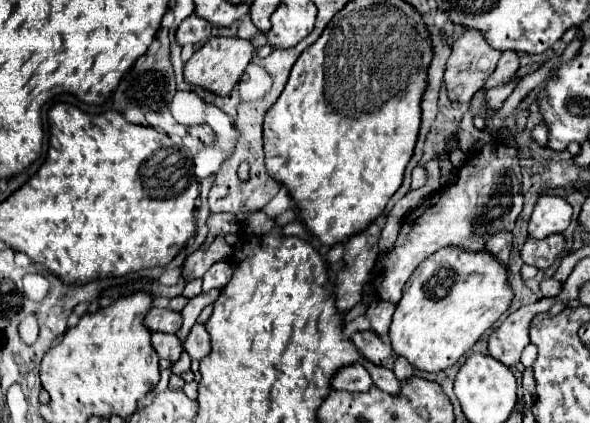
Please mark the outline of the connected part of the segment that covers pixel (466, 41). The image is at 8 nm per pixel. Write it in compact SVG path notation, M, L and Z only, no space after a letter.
M467 30L461 38L457 38L453 42L453 46L451 46L451 56L449 56L447 64L445 64L445 76L443 76L443 82L447 84L449 100L469 104L473 94L483 86L483 82L495 70L499 58L501 58L501 52L493 50L487 44L487 40L483 38L483 34L477 32L477 30Z

